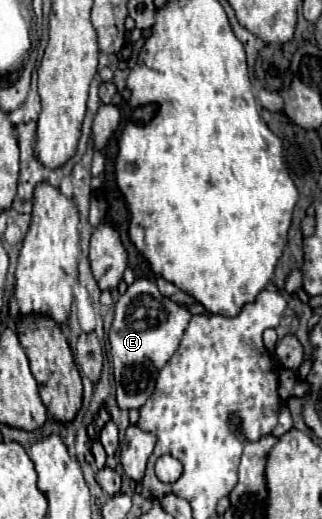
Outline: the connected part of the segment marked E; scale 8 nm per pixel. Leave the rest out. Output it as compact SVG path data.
M138 278L132 286L128 286L114 308L116 310L108 338L116 380L116 402L118 408L132 410L140 408L150 398L156 380L154 374L158 374L158 370L176 352L192 314L170 298L162 296L156 284L146 278Z

